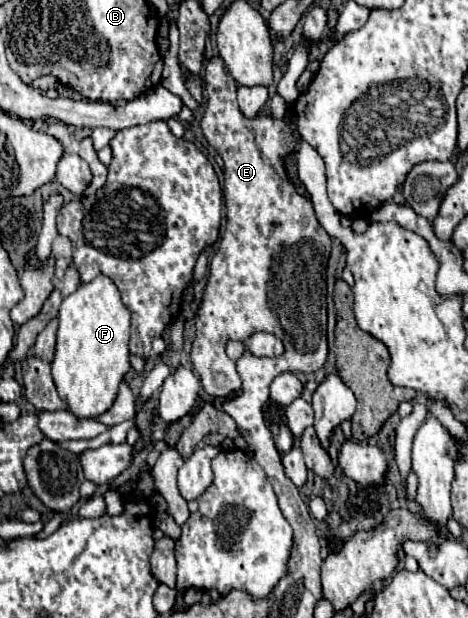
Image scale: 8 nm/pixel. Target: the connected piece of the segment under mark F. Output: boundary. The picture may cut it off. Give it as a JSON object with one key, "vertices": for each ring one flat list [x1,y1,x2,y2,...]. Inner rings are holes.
{"vertices":[[100,274,92,282,80,284,74,294,62,300,58,323,56,354,52,360,58,396,76,418,96,418,114,404,118,384,130,370,130,312,122,304,114,282]]}

